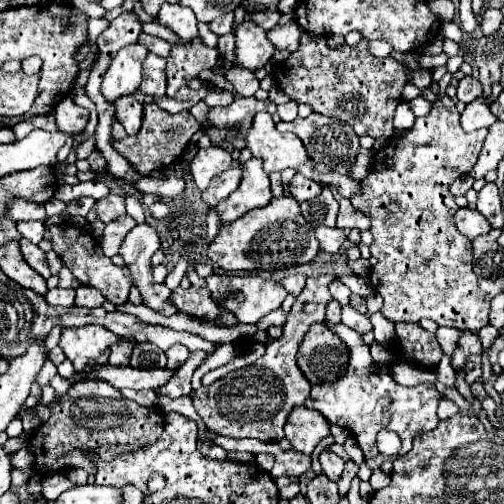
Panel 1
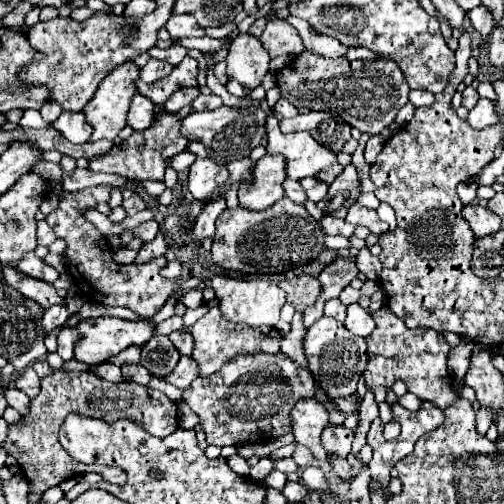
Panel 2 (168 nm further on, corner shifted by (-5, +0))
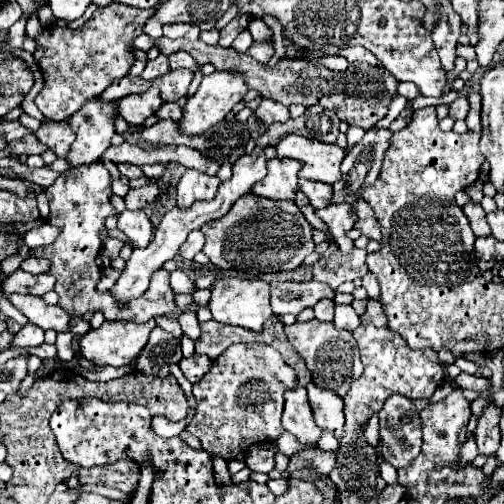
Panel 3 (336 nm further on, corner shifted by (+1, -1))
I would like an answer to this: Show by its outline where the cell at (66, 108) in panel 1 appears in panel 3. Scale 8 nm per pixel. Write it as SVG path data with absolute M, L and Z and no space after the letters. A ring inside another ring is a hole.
M66 120L62 122L42 122L42 126L36 132L38 140L44 142L58 158L64 158L74 142L74 132L70 132L70 124Z

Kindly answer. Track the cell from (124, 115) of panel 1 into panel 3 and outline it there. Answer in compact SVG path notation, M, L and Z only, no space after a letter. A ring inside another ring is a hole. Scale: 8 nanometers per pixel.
M150 88L142 94L126 96L118 102L118 114L130 124L140 126L148 116L152 116L162 106L162 98L158 94L158 88Z

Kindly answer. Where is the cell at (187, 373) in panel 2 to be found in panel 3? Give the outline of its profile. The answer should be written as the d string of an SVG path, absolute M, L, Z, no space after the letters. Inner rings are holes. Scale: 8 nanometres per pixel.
M194 354L194 356L190 356L190 358L182 358L180 362L178 362L178 366L180 366L180 370L182 370L182 374L186 376L186 380L188 382L198 382L208 370L210 370L210 358L208 356L200 356L200 354Z

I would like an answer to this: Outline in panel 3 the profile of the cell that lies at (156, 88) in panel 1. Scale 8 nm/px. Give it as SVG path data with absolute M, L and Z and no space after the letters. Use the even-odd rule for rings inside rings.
M158 56L156 60L150 60L150 62L146 62L146 68L144 68L144 72L140 74L140 78L142 80L154 80L156 76L162 76L166 70L170 70L168 68L168 56Z

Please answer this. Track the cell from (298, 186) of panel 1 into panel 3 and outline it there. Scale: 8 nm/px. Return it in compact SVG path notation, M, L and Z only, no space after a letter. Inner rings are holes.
M300 180L298 186L308 196L310 204L314 208L324 208L330 204L330 196L332 196L330 184L322 184L322 182L314 182L314 180Z

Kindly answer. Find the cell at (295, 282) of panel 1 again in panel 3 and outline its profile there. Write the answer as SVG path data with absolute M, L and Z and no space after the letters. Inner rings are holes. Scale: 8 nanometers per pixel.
M318 280L310 282L278 282L270 284L272 288L272 310L274 314L300 314L306 308L312 308L322 298L334 298L334 292L328 284Z

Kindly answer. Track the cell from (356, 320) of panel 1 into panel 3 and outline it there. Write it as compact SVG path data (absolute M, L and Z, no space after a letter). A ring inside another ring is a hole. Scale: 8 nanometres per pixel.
M336 306L336 316L334 316L334 324L340 330L356 330L360 324L360 316L356 314L356 310L352 306Z

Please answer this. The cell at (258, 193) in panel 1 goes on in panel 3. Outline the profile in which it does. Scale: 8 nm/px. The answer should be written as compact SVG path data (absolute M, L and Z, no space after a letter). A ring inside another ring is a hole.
M272 158L268 160L268 176L264 182L252 186L254 196L270 198L270 200L294 200L298 190L298 170L302 164L290 158Z

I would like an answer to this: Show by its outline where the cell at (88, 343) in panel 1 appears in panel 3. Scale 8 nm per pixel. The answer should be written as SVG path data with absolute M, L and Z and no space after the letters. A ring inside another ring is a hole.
M148 320L146 324L138 324L138 322L104 322L100 328L90 328L82 338L80 338L80 350L78 354L98 366L124 366L136 360L136 356L142 352L142 348L146 346L150 332L156 328L154 320Z

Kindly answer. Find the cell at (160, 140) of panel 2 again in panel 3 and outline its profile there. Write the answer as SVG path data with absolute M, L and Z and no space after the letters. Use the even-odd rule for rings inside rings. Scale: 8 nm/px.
M126 162L124 164L118 164L118 170L128 180L134 180L134 178L140 178L142 176L142 168L140 166L134 166L134 164L126 164Z

